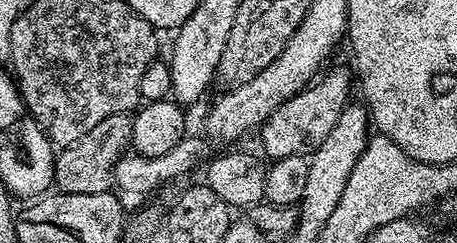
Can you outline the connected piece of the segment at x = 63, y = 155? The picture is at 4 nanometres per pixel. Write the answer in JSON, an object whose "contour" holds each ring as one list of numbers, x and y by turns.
{"contour":[[126,112,113,114,105,122,97,122,85,138,77,138,75,144,59,148,55,157,54,187,69,194,101,194,113,184,115,164,128,151,131,143,132,117]]}

